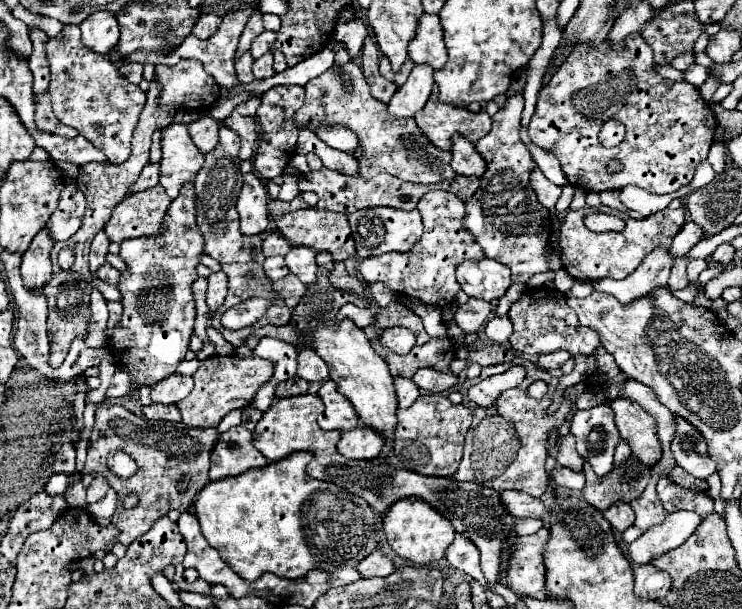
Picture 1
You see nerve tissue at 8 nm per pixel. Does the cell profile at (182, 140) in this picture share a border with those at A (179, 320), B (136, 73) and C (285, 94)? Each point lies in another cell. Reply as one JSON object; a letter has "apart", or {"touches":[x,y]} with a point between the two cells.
{"A":{"touches":[181,188]},"B":"apart","C":"apart"}

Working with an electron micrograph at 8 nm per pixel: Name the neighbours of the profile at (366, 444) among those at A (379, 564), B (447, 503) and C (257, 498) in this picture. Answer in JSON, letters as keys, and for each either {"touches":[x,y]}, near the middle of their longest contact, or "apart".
{"A":"apart","B":{"touches":[348,457]},"C":"apart"}

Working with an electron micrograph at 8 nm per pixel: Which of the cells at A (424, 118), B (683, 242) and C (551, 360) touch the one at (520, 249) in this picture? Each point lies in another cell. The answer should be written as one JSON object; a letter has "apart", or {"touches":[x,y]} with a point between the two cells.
{"A":{"touches":[487,132]},"B":"apart","C":"apart"}

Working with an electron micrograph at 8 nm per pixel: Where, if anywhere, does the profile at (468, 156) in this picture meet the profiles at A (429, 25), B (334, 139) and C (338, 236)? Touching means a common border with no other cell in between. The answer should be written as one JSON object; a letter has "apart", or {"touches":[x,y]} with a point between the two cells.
{"A":"apart","B":"apart","C":"apart"}

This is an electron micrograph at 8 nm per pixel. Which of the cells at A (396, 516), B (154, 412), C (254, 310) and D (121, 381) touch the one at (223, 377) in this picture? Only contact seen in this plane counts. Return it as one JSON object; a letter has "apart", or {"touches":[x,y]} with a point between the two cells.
{"A":"apart","B":{"touches":[180,411]},"C":"apart","D":"apart"}

